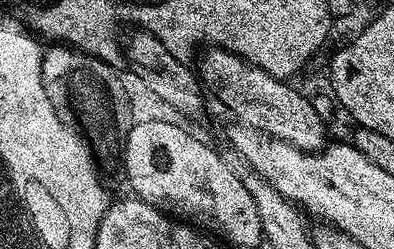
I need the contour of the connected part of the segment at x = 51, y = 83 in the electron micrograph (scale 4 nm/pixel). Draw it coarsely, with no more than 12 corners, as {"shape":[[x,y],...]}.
{"shape":[[50,43],[43,90],[93,155],[106,189],[126,183],[135,117],[100,55]]}

